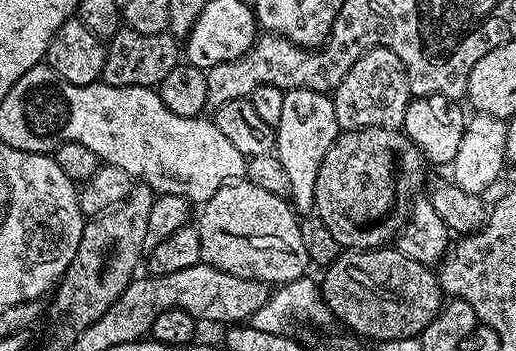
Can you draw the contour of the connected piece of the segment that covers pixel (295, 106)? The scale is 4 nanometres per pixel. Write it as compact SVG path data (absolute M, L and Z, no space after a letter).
M311 94L304 102L288 100L283 105L281 120L275 128L276 158L281 160L281 168L285 168L289 176L290 203L300 215L307 216L314 211L315 193L317 192L317 168L321 168L321 160L325 160L325 152L340 136L337 124L335 103L325 100L322 94Z

